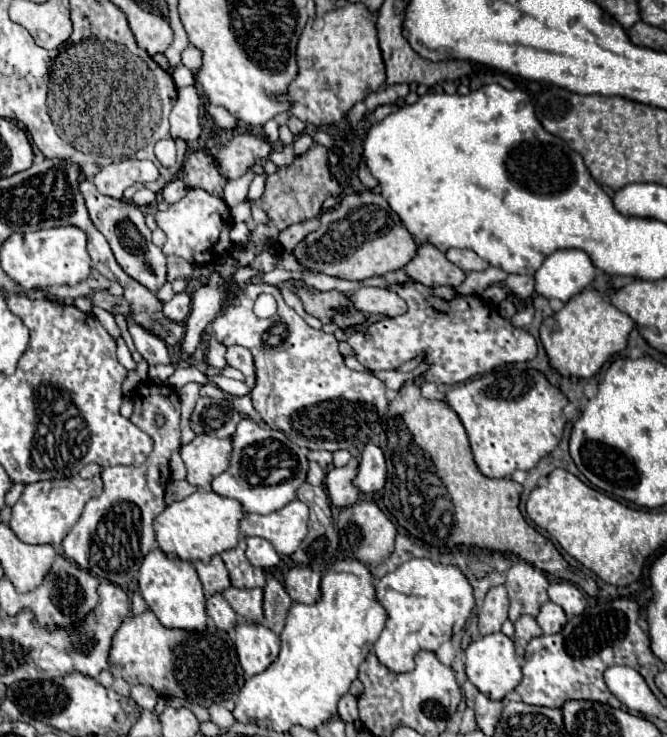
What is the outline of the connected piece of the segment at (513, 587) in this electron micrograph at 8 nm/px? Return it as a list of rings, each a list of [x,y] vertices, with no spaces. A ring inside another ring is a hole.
[[[519,560],[509,568],[505,588],[511,600],[511,610],[509,610],[511,622],[515,622],[523,614],[537,616],[539,608],[549,600],[547,576],[525,560]]]

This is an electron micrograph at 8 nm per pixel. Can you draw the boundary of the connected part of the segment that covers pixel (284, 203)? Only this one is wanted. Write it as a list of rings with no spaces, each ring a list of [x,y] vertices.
[[[323,146],[309,148],[301,158],[295,158],[295,162],[289,168],[281,168],[275,174],[267,176],[265,194],[261,196],[261,208],[265,210],[265,214],[269,216],[271,222],[267,226],[255,226],[251,230],[251,240],[247,244],[241,244],[239,248],[231,250],[227,256],[221,256],[217,262],[229,262],[229,264],[235,264],[237,268],[247,266],[255,258],[257,252],[261,252],[263,248],[269,248],[273,242],[277,242],[277,236],[281,230],[289,228],[291,224],[299,224],[309,218],[317,218],[321,214],[321,206],[323,206],[325,198],[339,196],[339,192],[341,192],[341,186],[329,170],[327,148],[323,148]]]

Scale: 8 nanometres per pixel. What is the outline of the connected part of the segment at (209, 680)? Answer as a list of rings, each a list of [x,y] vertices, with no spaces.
[[[151,610],[131,616],[121,624],[113,636],[109,670],[115,678],[123,678],[129,684],[149,684],[161,698],[177,696],[203,708],[233,700],[245,682],[235,644],[227,632],[223,634],[215,628],[203,632],[171,630]]]

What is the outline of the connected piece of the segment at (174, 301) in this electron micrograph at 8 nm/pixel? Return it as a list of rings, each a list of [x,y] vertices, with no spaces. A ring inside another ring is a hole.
[[[187,292],[177,294],[169,302],[163,304],[163,314],[171,318],[173,322],[185,322],[189,310],[191,310],[191,296]]]

